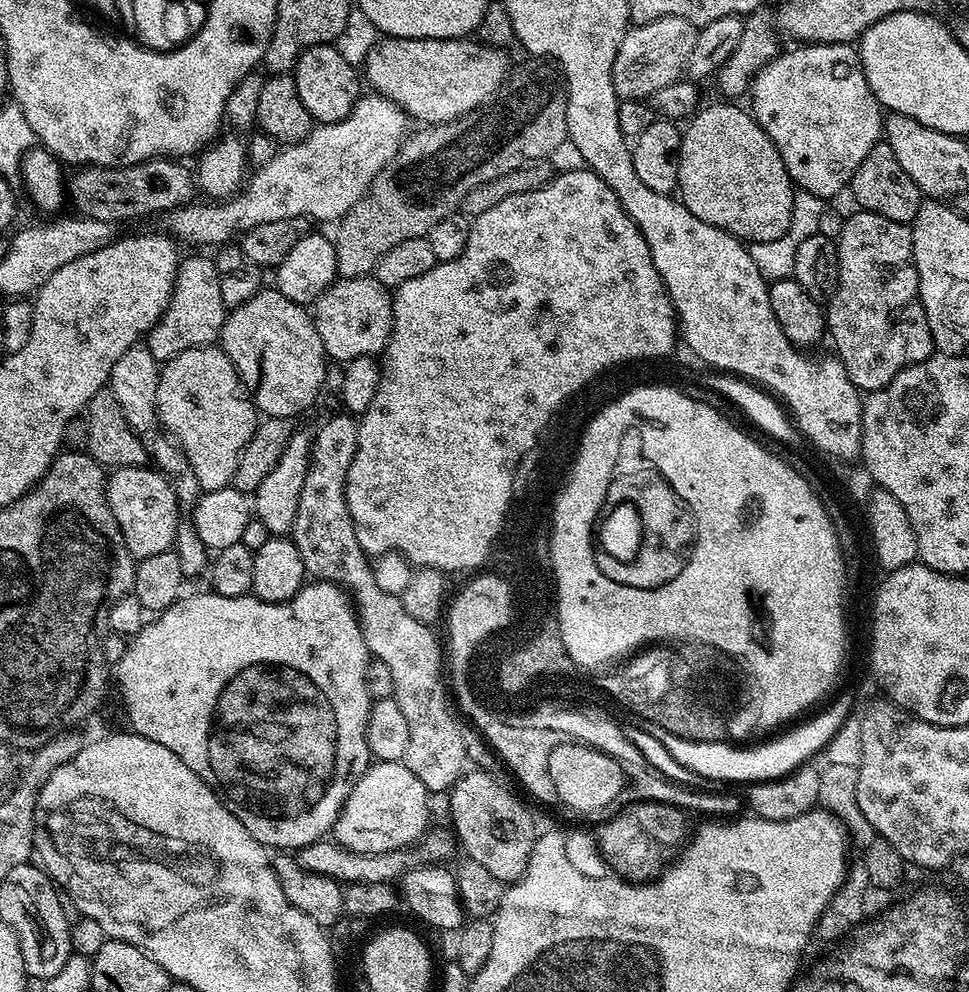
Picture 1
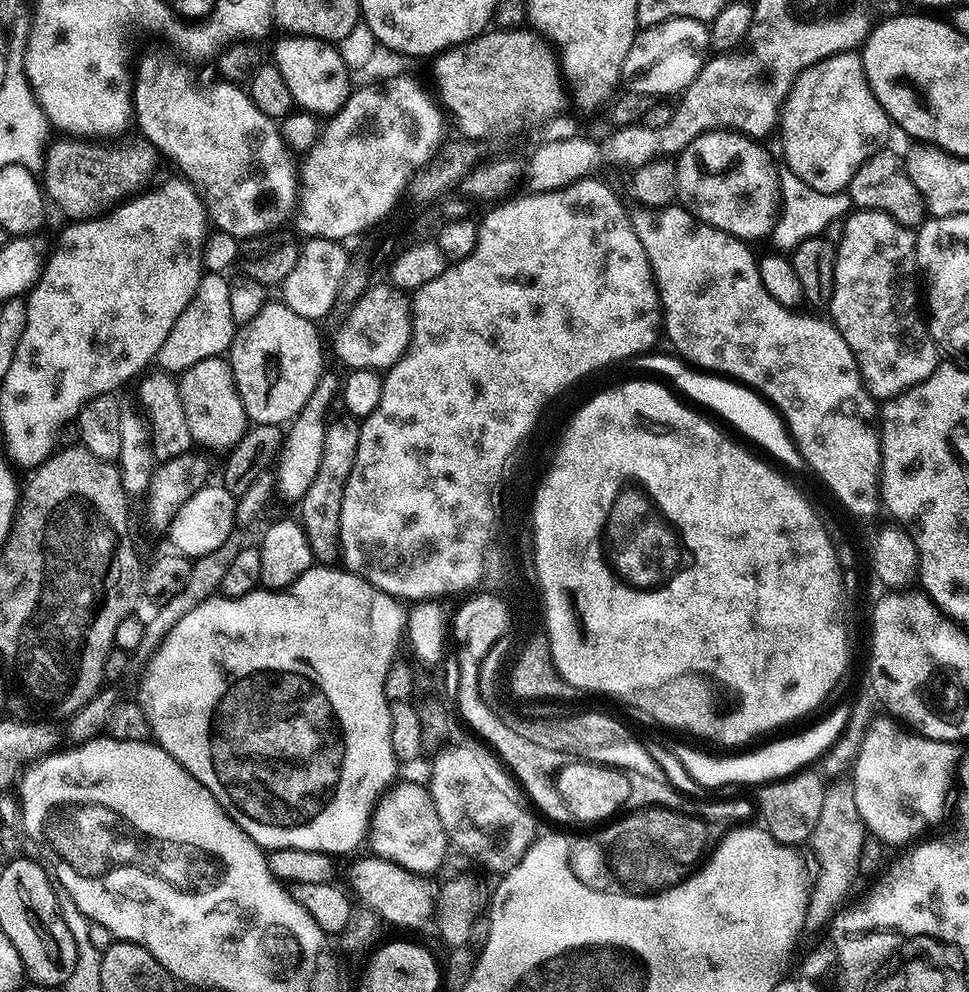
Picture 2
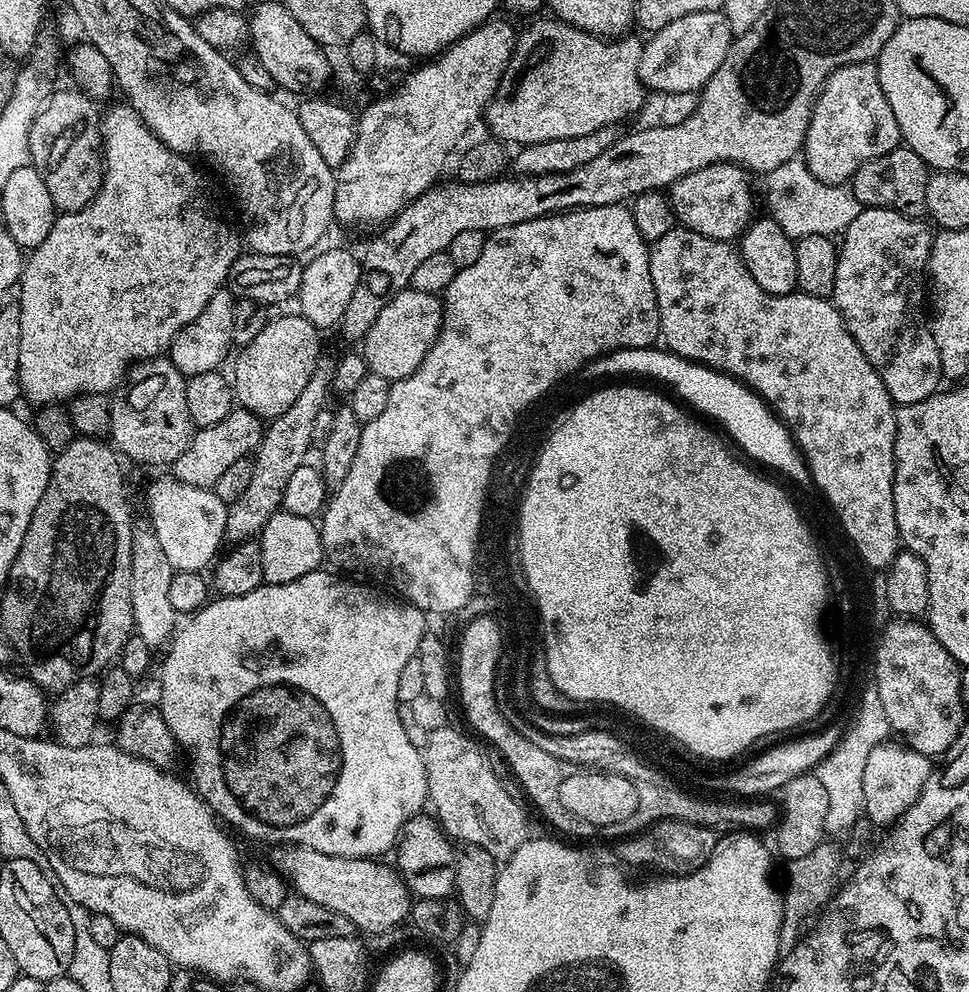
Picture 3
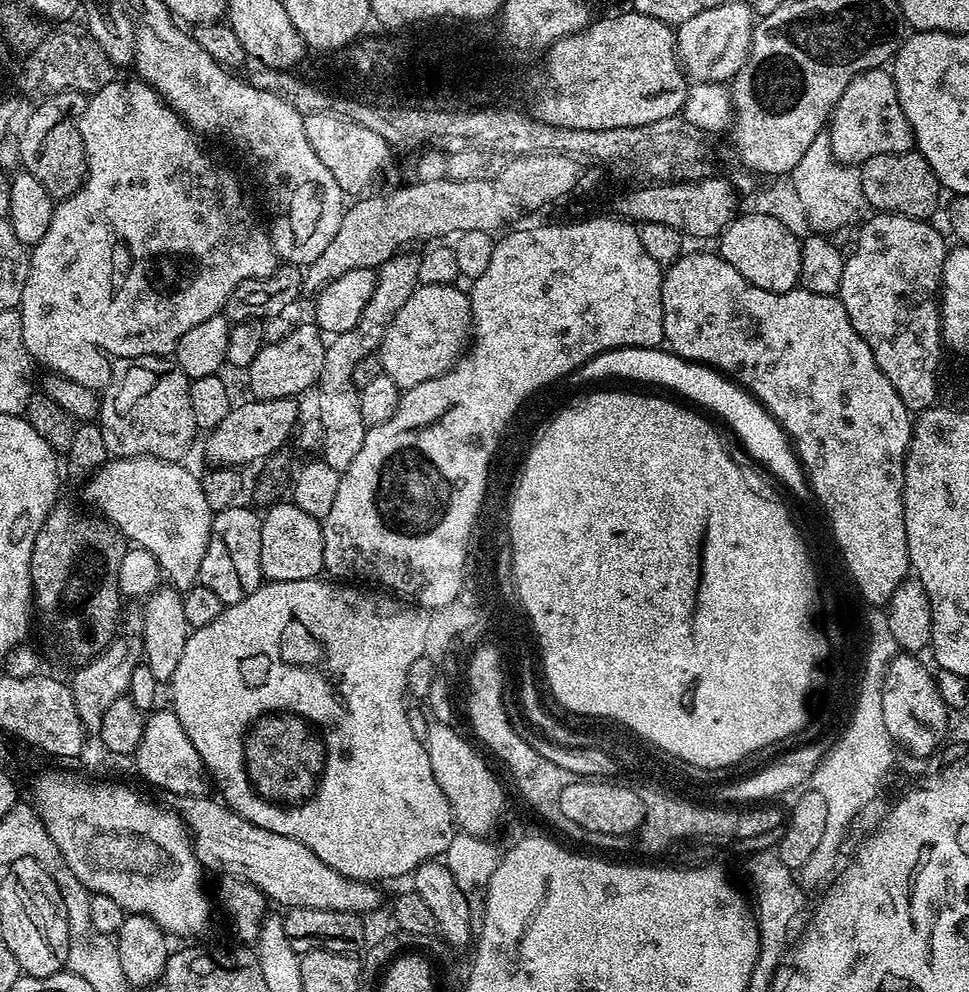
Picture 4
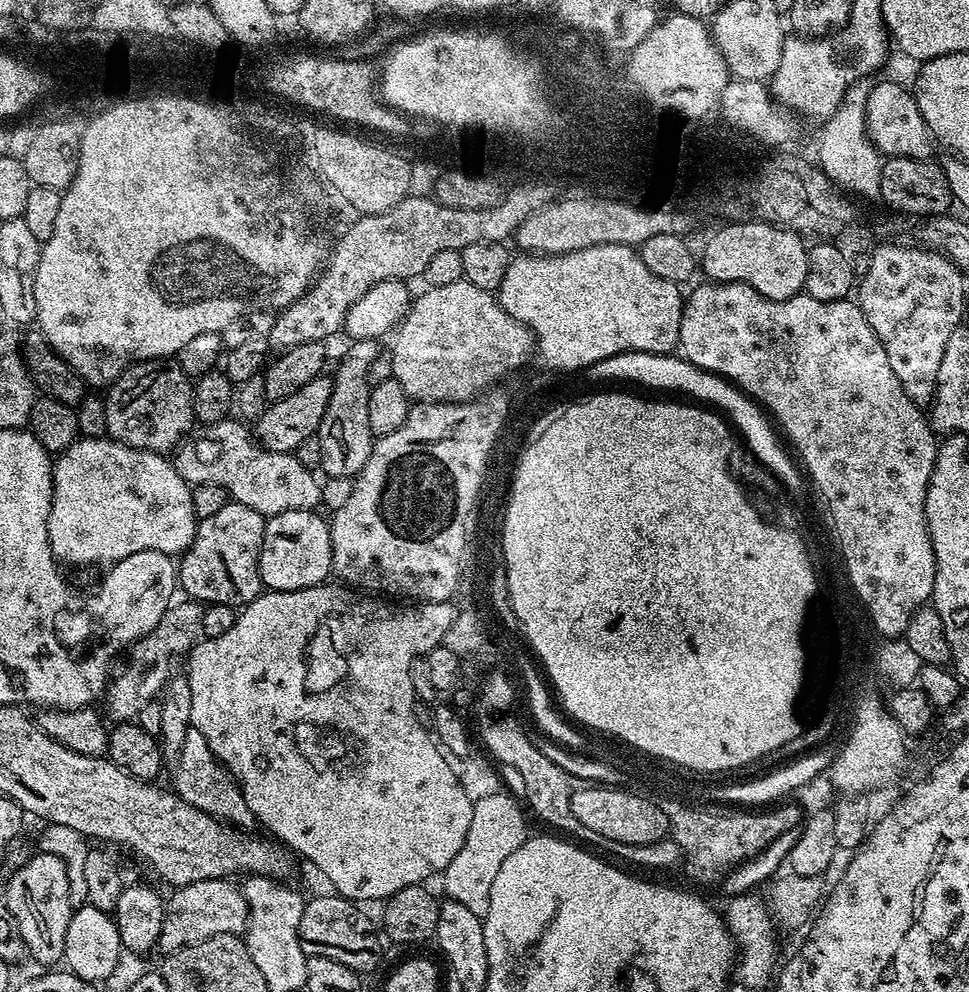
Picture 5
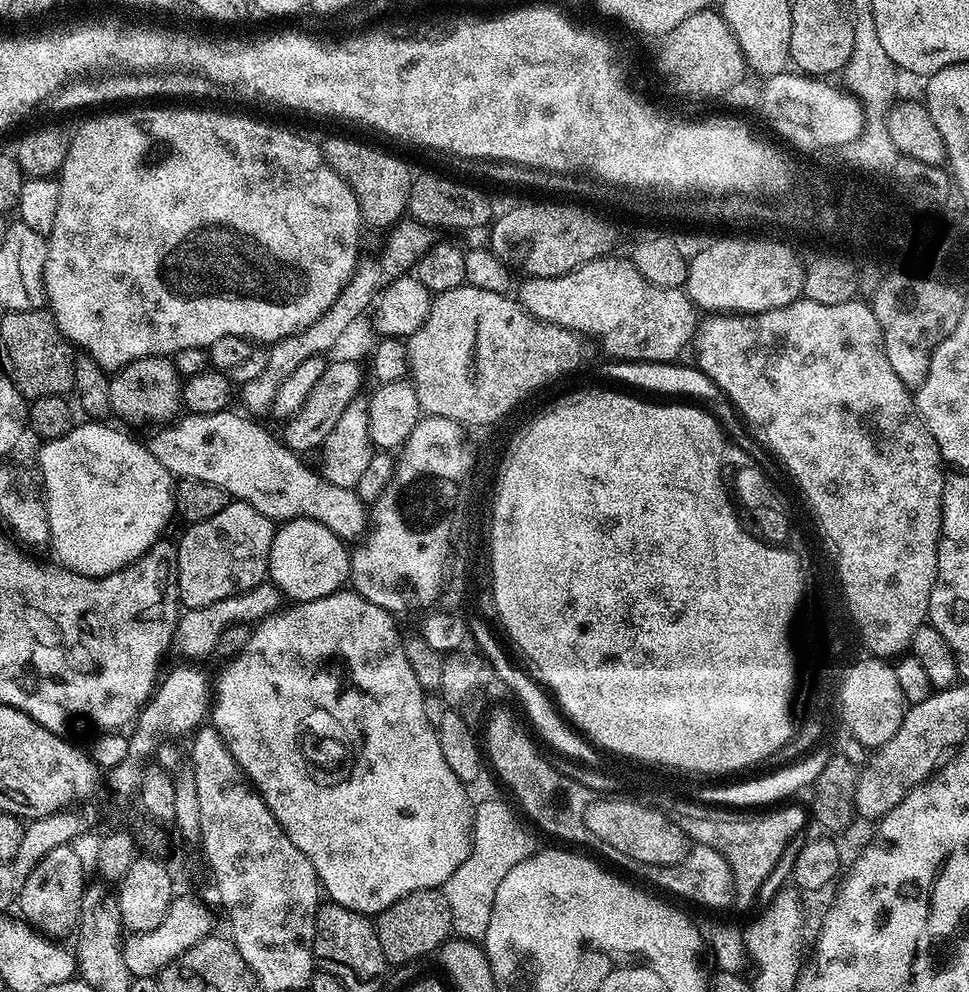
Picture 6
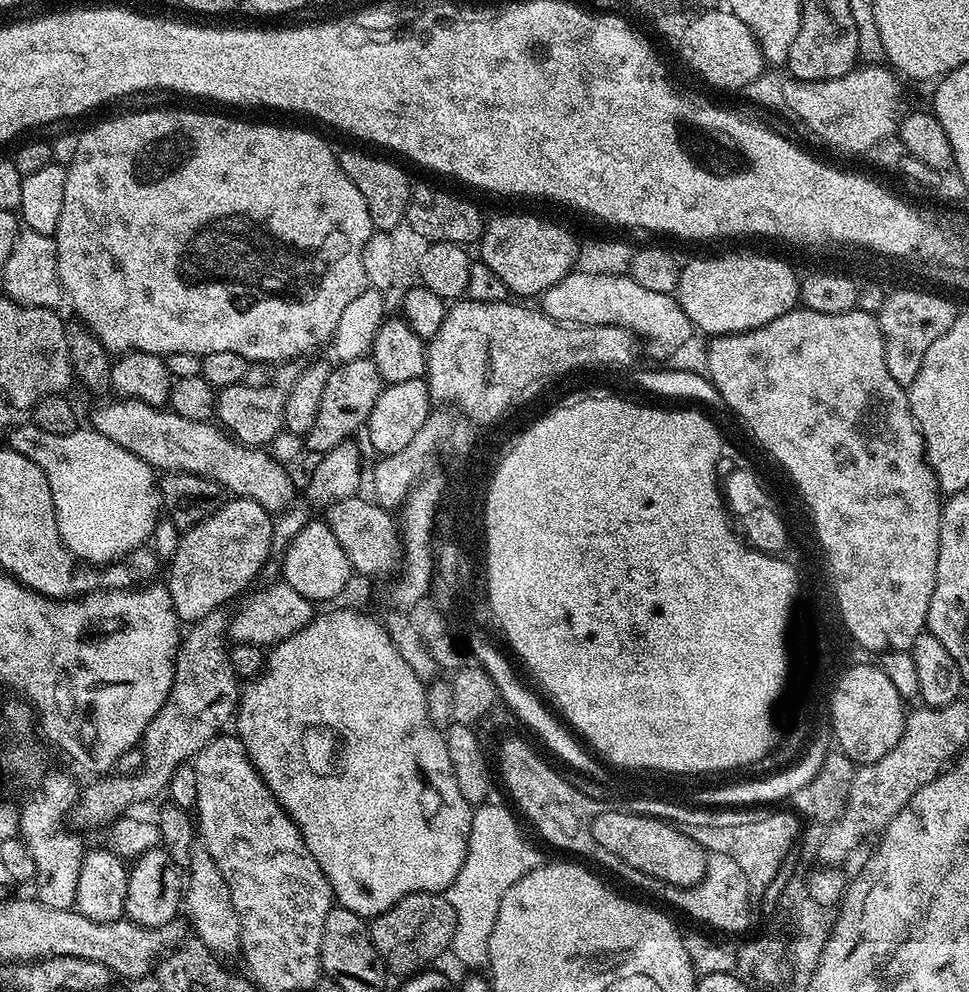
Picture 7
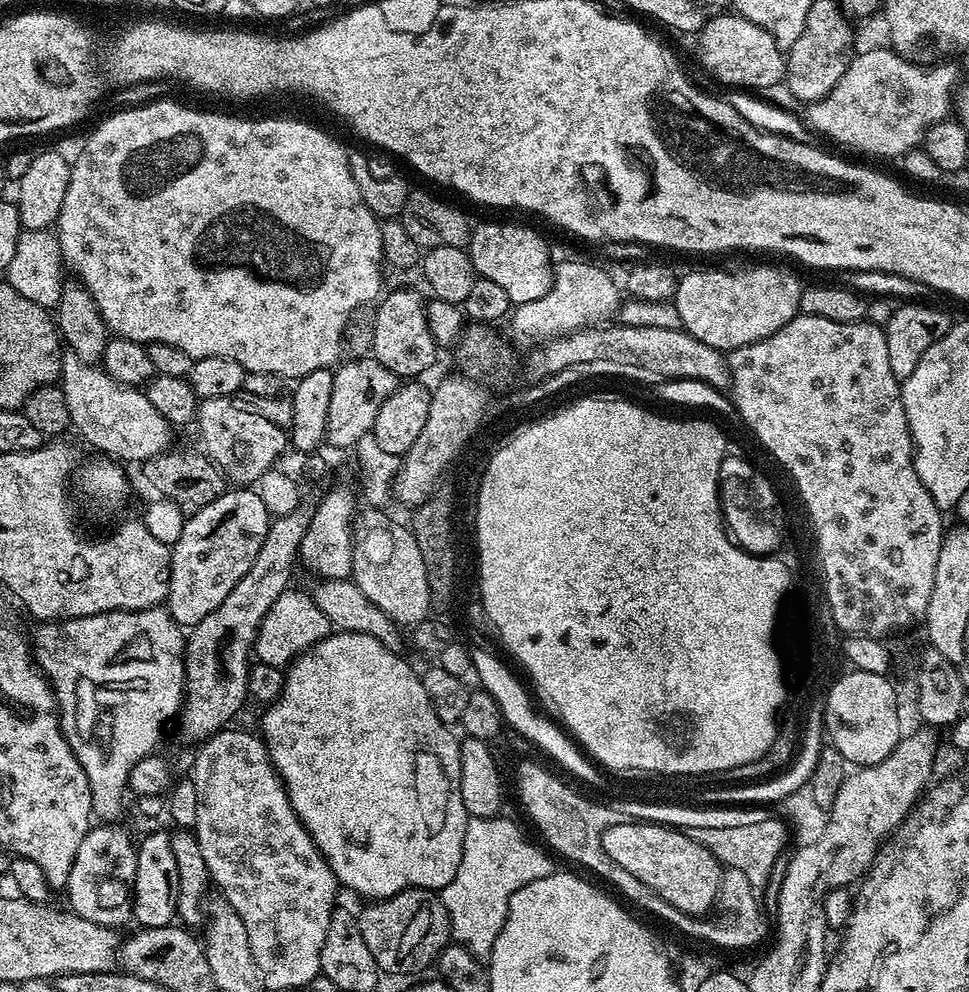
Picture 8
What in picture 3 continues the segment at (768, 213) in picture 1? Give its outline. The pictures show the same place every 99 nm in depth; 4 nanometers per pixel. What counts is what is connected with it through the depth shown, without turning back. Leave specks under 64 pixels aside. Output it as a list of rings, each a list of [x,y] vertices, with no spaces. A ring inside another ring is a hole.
[[[717,163],[698,168],[670,186],[670,203],[681,225],[706,238],[735,241],[752,223],[752,184],[739,164]]]

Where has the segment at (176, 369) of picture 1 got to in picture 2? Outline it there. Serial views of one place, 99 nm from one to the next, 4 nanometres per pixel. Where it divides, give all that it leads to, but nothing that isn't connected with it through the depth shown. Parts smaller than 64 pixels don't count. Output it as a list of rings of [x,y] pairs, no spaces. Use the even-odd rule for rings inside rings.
[[[215,356],[190,366],[179,377],[178,387],[182,410],[186,414],[186,426],[190,426],[190,434],[197,445],[231,450],[244,437],[250,421],[242,406],[242,398],[236,389],[232,367],[228,365],[227,359]]]

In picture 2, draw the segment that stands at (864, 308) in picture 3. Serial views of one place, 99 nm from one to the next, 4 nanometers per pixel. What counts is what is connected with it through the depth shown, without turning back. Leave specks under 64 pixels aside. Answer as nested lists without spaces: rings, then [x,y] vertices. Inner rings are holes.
[[[856,210],[844,220],[842,242],[836,245],[834,294],[826,308],[858,362],[866,390],[877,402],[921,384],[938,363],[938,345],[922,315],[916,280],[918,284],[913,229],[903,228],[885,212]]]

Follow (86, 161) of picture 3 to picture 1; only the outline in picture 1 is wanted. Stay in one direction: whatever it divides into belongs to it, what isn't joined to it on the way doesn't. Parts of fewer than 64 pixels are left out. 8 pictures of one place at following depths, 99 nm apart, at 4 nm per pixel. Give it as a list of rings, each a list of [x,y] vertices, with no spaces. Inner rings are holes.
[[[157,158],[129,168],[81,167],[66,184],[70,204],[81,217],[100,219],[116,224],[120,220],[132,220],[135,216],[152,216],[155,212],[167,214],[172,209],[193,203],[198,196],[198,185],[191,167],[174,158]]]

